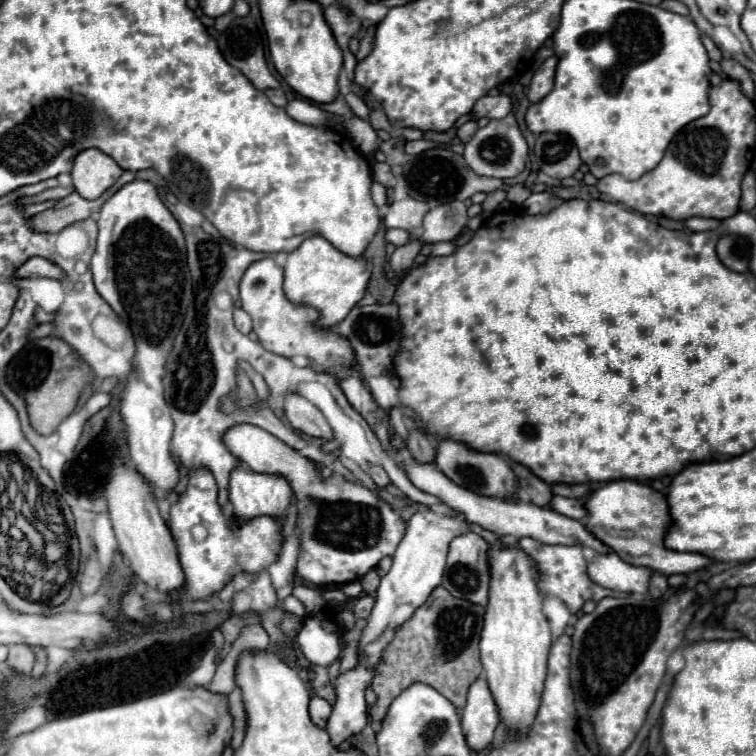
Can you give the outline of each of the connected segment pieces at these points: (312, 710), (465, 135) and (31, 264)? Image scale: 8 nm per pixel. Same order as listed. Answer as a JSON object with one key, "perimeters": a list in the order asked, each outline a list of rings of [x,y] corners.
{"perimeters":[[[[311,697],[311,703],[309,703],[309,715],[311,715],[311,721],[319,727],[325,727],[327,725],[327,719],[331,715],[331,705],[321,699],[321,697]]],[[[467,121],[467,123],[463,123],[459,129],[457,129],[457,137],[463,141],[463,143],[467,143],[473,135],[475,135],[475,131],[477,131],[477,121]]],[[[29,257],[23,265],[19,265],[15,269],[15,275],[19,279],[27,279],[27,277],[49,277],[49,279],[61,279],[63,271],[53,265],[51,261],[43,259],[43,257]]]]}

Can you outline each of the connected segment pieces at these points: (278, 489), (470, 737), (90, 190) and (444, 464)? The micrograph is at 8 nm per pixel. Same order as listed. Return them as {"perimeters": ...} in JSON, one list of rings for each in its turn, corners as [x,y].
{"perimeters":[[[[235,467],[231,471],[229,479],[229,501],[233,505],[235,517],[243,523],[247,519],[259,517],[259,515],[271,515],[271,517],[283,517],[285,509],[291,503],[291,485],[283,475],[277,473],[255,473],[247,471],[243,467]]],[[[479,677],[469,687],[467,705],[461,713],[461,725],[469,749],[483,751],[491,743],[493,733],[499,725],[499,713],[483,677]]],[[[85,149],[77,155],[71,177],[75,191],[85,199],[97,199],[107,191],[119,177],[123,169],[99,149]]],[[[441,441],[439,443],[435,465],[453,483],[457,483],[457,485],[461,485],[461,487],[465,487],[465,489],[469,489],[469,491],[473,491],[477,495],[483,495],[483,497],[499,497],[499,499],[505,499],[505,497],[513,497],[519,491],[517,477],[515,477],[511,465],[503,457],[493,455],[493,453],[471,451],[465,445],[455,443],[455,441]]]]}

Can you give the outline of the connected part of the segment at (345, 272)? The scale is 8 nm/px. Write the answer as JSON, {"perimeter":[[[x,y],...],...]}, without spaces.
{"perimeter":[[[313,235],[289,253],[285,263],[283,291],[291,303],[313,307],[319,313],[317,327],[331,327],[347,317],[347,311],[359,303],[367,289],[373,263],[367,259],[353,259],[337,251],[327,239]]]}

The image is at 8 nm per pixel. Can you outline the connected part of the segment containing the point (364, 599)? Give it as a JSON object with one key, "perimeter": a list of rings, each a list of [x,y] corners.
{"perimeter":[[[361,595],[361,597],[355,601],[355,605],[351,607],[353,615],[367,619],[367,615],[371,613],[371,603],[373,603],[373,597],[371,597],[371,595]]]}

